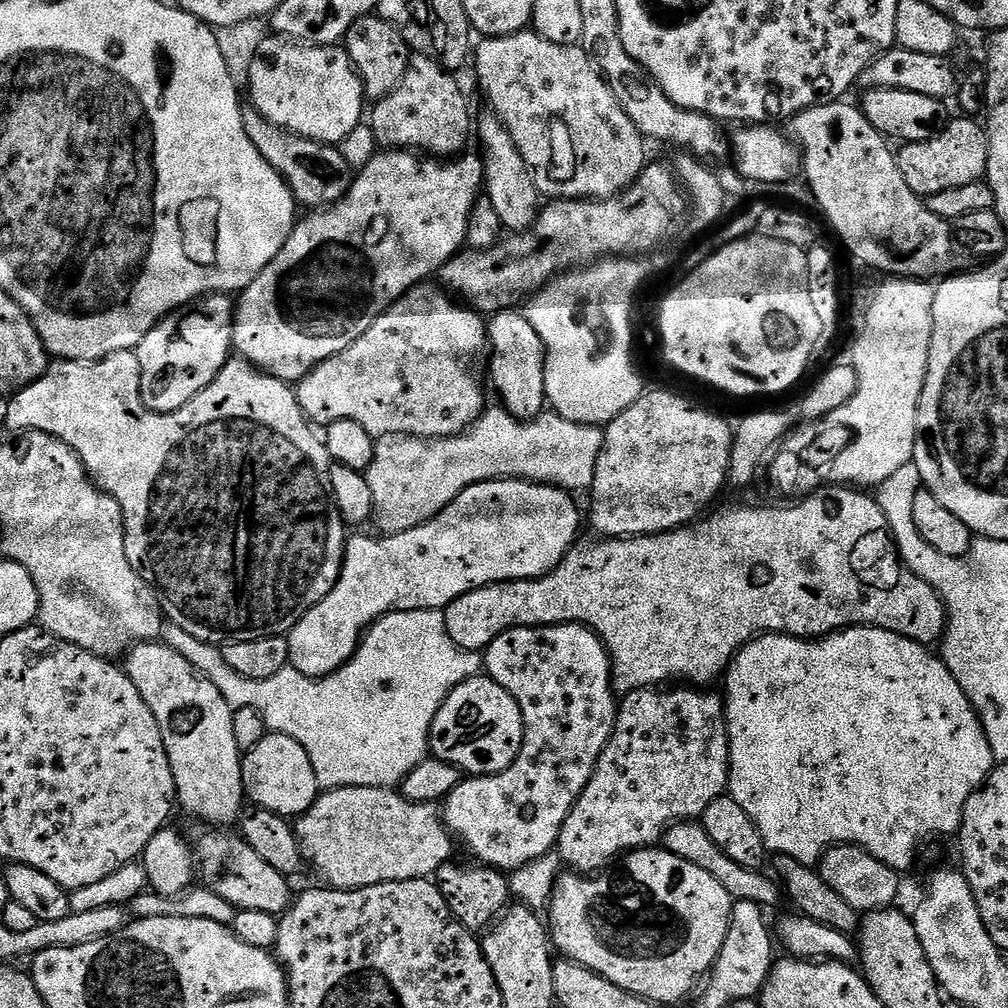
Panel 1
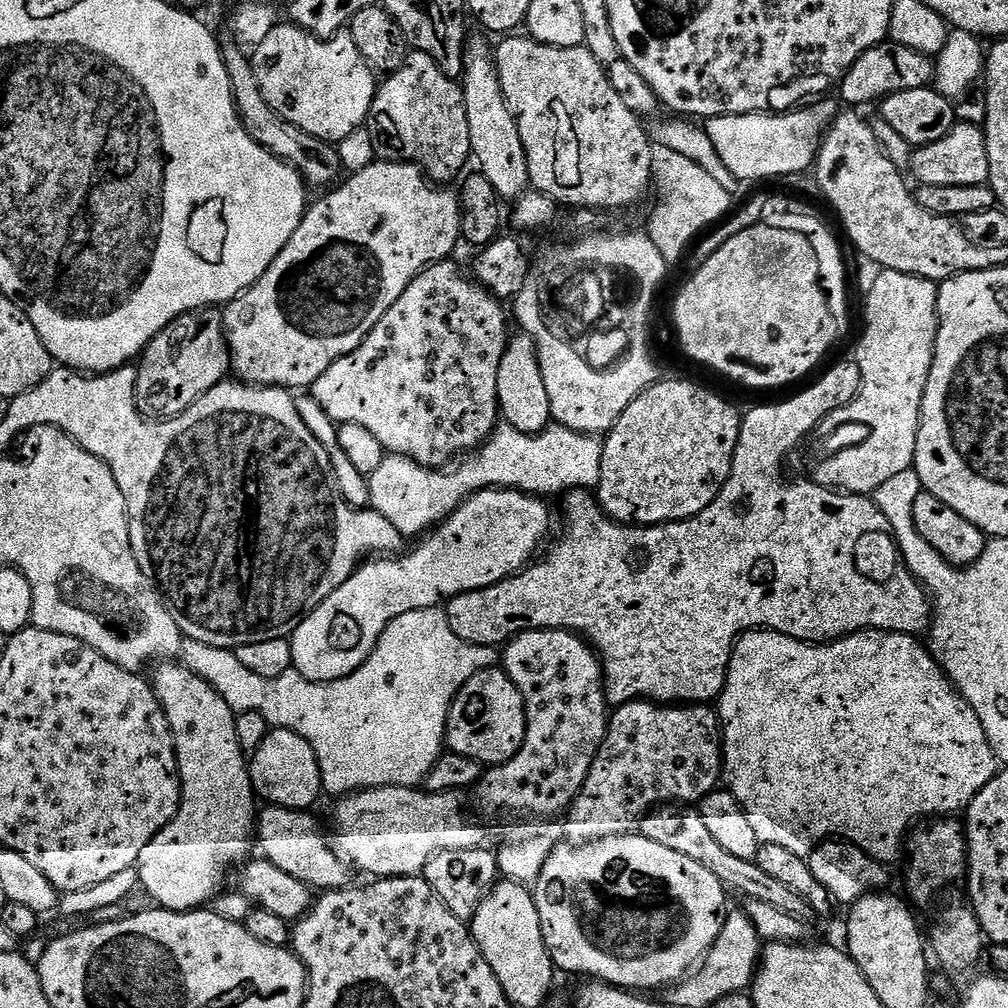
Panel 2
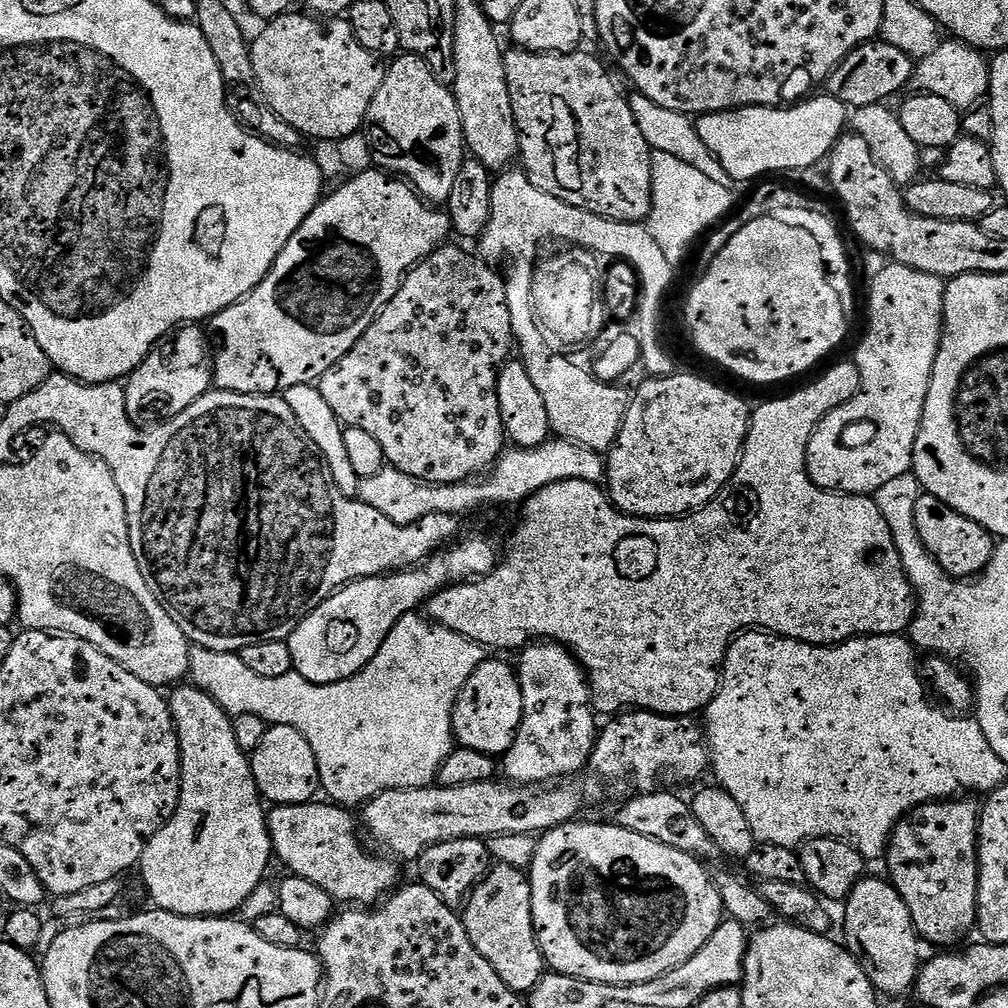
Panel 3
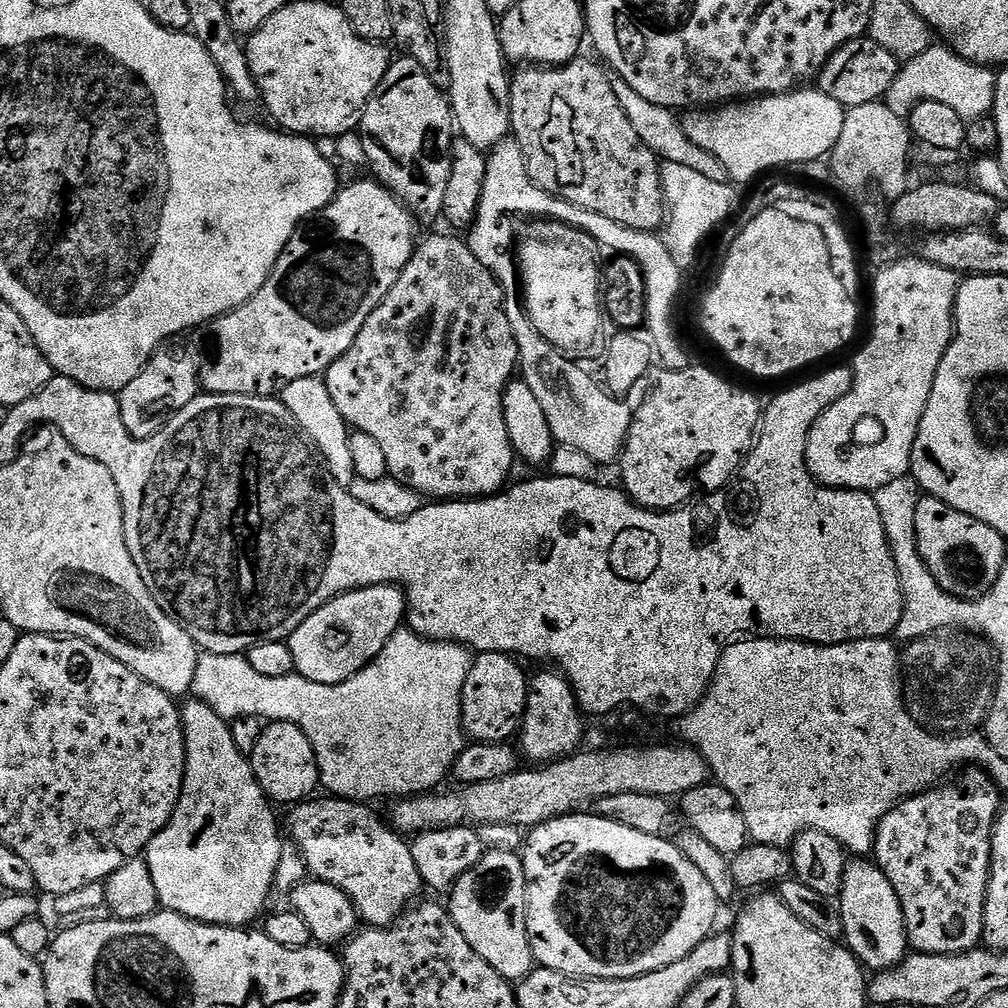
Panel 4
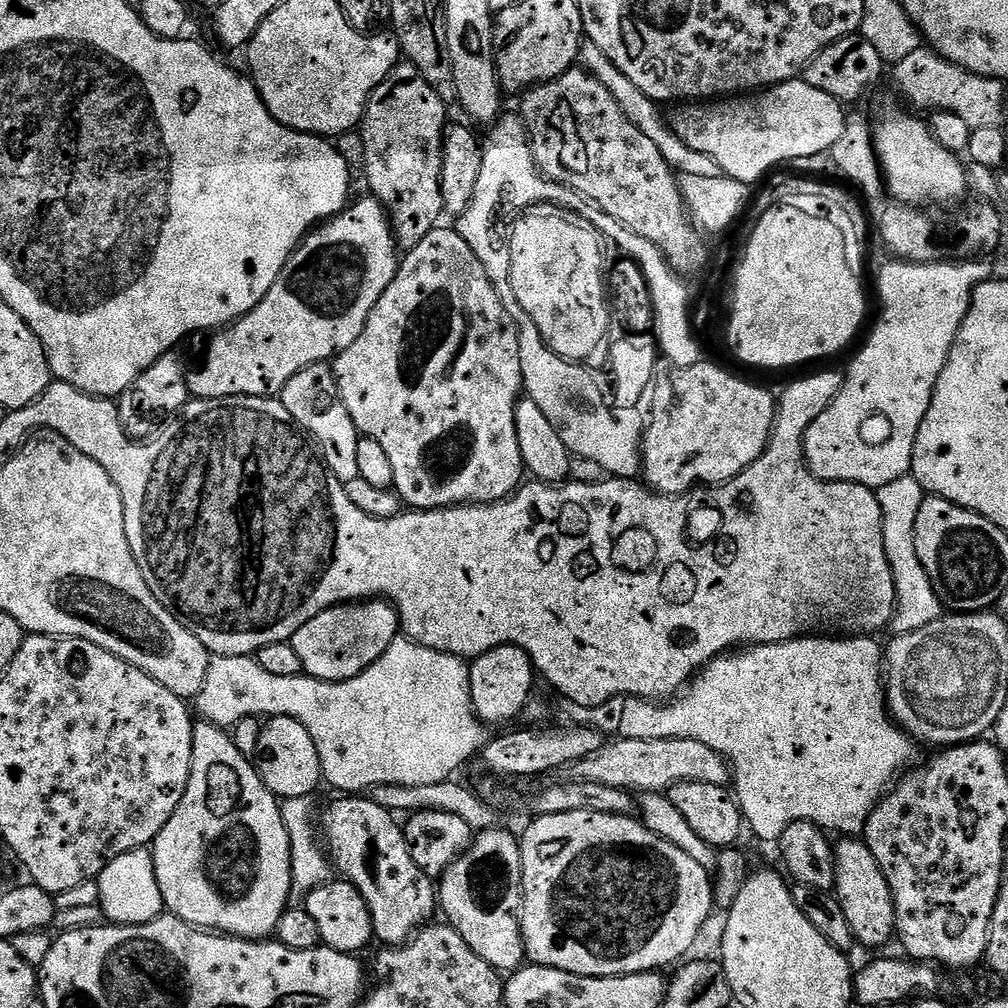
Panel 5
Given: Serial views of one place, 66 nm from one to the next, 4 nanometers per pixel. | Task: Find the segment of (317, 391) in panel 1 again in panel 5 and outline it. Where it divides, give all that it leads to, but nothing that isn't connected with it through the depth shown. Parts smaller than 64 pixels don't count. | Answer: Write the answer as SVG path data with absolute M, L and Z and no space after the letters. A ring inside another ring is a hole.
M438 226L418 242L418 246L407 249L397 263L394 280L378 298L374 310L370 310L370 318L358 334L354 343L341 352L334 360L336 389L354 422L356 431L361 436L374 438L374 442L382 445L390 466L394 470L392 488L401 501L412 510L431 510L433 508L450 508L453 504L494 504L497 500L507 500L520 487L526 476L522 462L522 450L518 450L518 430L514 422L516 401L521 399L524 379L522 378L522 362L518 358L518 326L510 314L506 314L506 306L502 306L502 298L498 298L498 290L490 286L490 278L486 278L486 270L482 270L482 262L466 246L466 238L456 233L455 227Z

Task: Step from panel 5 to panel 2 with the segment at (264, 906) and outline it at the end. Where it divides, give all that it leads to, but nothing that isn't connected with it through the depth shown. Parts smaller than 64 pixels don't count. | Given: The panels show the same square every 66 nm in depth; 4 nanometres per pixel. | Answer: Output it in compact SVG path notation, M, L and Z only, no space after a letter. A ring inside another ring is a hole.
M160 662L155 668L156 673L150 676L150 683L158 702L164 707L176 747L180 809L176 811L176 817L148 843L146 850L142 850L135 869L139 887L145 888L159 907L169 908L171 912L190 912L211 905L208 903L223 890L232 864L243 865L253 855L258 800L252 790L246 754L238 746L238 734L234 734L237 713L205 680L198 678L198 674L183 664Z

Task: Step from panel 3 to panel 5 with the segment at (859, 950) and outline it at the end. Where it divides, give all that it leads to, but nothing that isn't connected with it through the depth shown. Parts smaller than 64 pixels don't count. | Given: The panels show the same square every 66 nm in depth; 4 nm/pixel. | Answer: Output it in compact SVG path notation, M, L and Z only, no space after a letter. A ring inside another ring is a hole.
M840 838L835 841L836 854L836 886L834 895L842 906L842 914L846 914L846 922L850 922L853 941L857 945L865 944L868 948L880 948L888 939L893 939L896 930L896 911L890 894L890 886L874 858L868 845L860 838Z

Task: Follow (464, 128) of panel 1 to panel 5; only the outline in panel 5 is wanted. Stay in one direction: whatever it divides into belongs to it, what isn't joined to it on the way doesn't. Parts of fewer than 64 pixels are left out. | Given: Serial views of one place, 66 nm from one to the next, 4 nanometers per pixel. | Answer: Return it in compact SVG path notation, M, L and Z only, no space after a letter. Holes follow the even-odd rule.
M401 62L372 91L368 107L364 110L359 134L364 143L362 169L364 168L364 176L368 179L367 191L375 196L388 213L396 243L404 250L418 246L418 242L422 242L422 238L426 238L426 234L430 234L430 230L434 230L441 223L440 216L445 215L440 174L444 157L444 129L450 117L444 108L447 108L446 101L436 93L434 86L430 86L430 82L422 78L414 65Z

